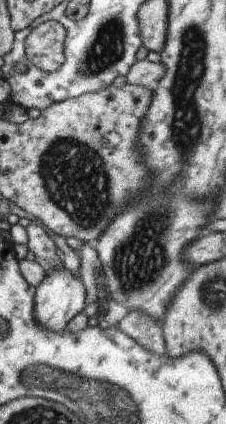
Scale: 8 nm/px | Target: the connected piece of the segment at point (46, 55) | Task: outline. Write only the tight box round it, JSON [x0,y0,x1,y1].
[24,21,64,71]

